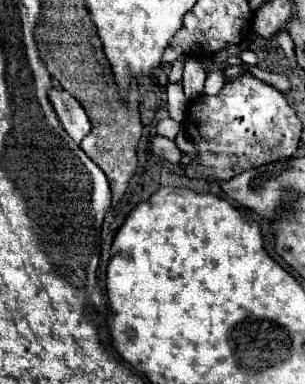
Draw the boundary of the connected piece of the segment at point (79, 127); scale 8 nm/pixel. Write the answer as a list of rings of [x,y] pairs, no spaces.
[[[59,88],[49,90],[49,102],[51,102],[61,126],[65,128],[65,132],[79,144],[81,138],[91,132],[91,122],[85,114],[83,106],[67,90],[59,90]]]

